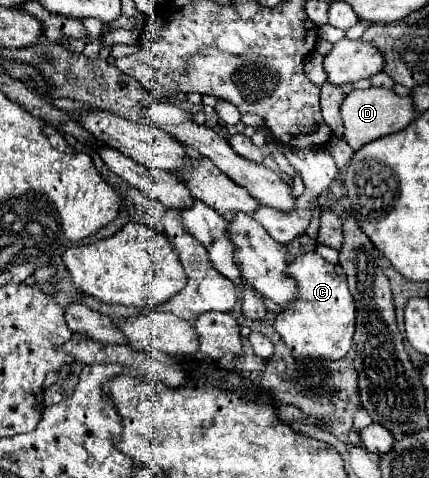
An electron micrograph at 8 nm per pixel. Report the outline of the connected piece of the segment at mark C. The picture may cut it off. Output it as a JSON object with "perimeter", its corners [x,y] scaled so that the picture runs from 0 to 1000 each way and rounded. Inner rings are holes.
{"perimeter":[[[706,529],[683,542],[678,571],[697,592],[702,621],[655,651],[641,667],[641,692],[660,705],[664,722],[688,743],[795,751],[814,738],[828,697],[828,634],[809,600],[809,575],[795,554],[762,550],[748,533]],[[786,567],[786,571],[781,571]]]}

